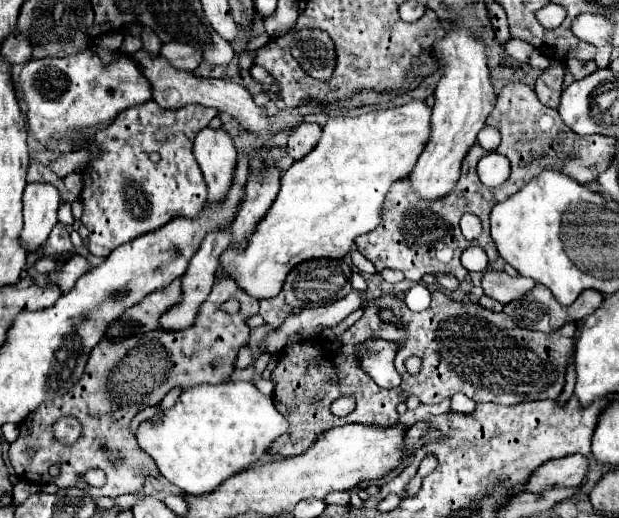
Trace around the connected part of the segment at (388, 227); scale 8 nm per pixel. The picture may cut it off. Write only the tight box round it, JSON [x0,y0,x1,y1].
[355,147,513,281]

